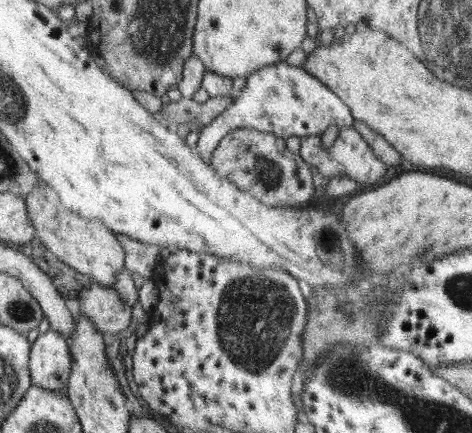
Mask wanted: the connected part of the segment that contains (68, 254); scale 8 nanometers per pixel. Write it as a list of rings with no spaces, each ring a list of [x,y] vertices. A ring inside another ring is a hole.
[[[41,178],[35,189],[25,198],[38,239],[51,253],[78,272],[91,276],[95,284],[104,288],[114,288],[118,273],[126,269],[126,250],[118,239],[118,234],[99,218],[85,217],[65,206],[59,198],[59,193]]]

